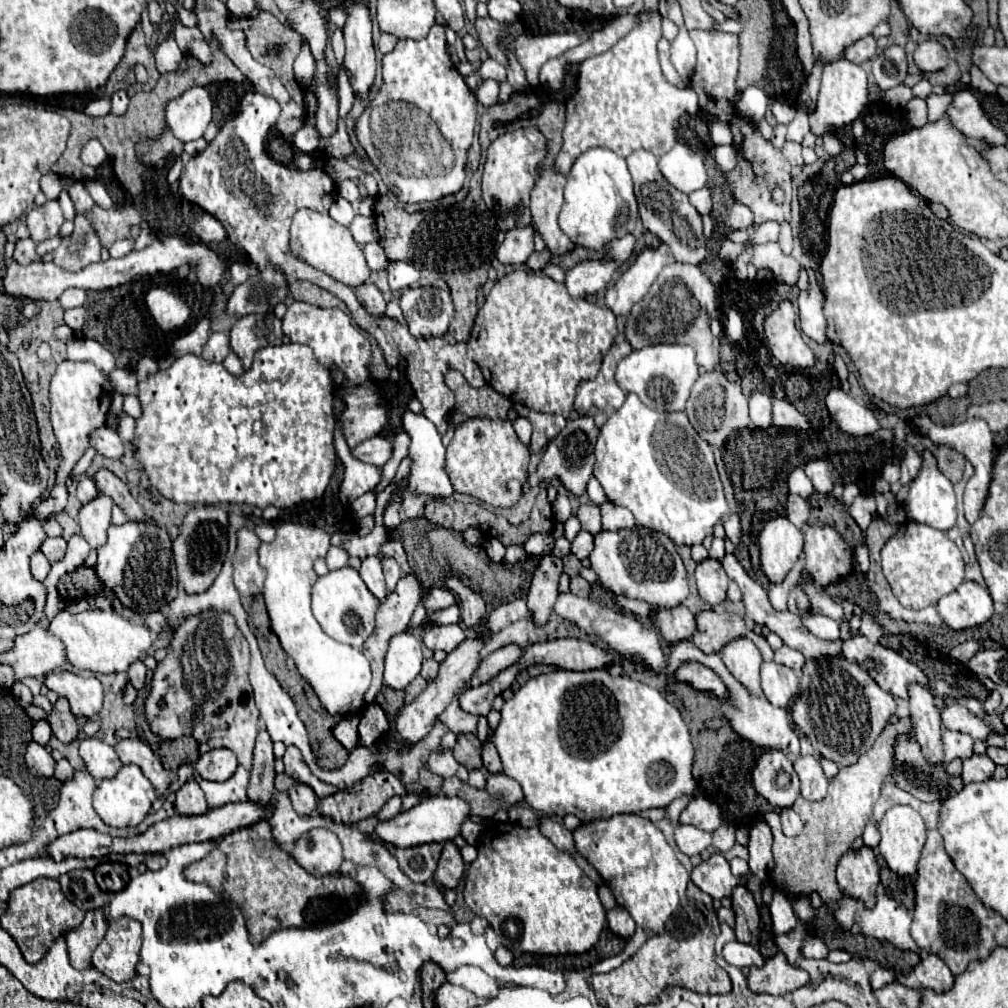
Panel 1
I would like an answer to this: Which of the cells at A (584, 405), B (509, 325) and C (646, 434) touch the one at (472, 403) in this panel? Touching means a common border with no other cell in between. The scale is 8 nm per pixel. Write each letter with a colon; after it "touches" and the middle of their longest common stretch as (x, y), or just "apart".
A: apart
B: touches (499, 392)
C: apart

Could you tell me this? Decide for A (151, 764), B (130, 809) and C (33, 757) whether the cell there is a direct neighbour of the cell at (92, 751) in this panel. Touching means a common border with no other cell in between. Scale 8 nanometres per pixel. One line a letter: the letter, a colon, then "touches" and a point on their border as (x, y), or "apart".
A: touches (117, 754)
B: touches (112, 776)
C: apart

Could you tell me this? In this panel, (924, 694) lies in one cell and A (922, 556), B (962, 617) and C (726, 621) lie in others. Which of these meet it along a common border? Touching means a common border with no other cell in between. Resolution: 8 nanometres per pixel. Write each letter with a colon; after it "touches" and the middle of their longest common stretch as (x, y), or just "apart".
A: apart
B: apart
C: apart

